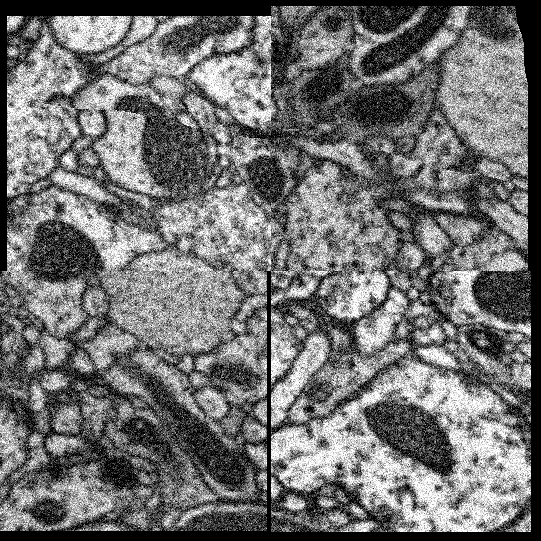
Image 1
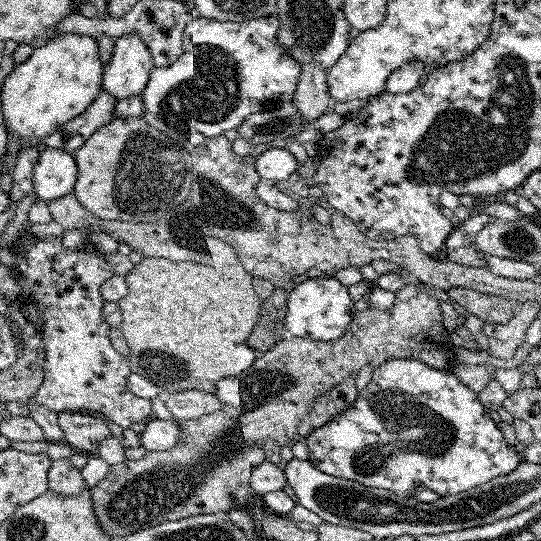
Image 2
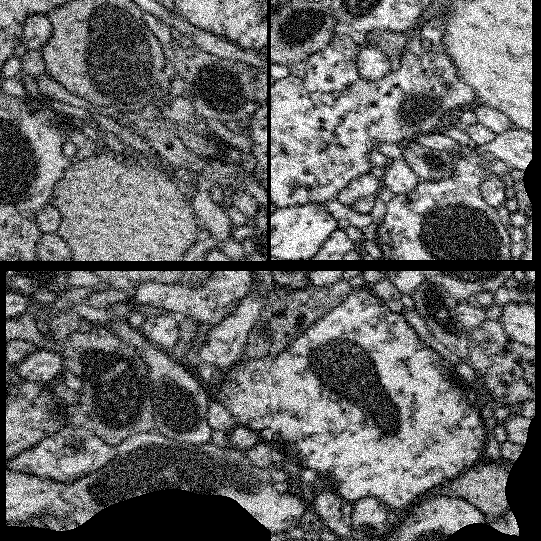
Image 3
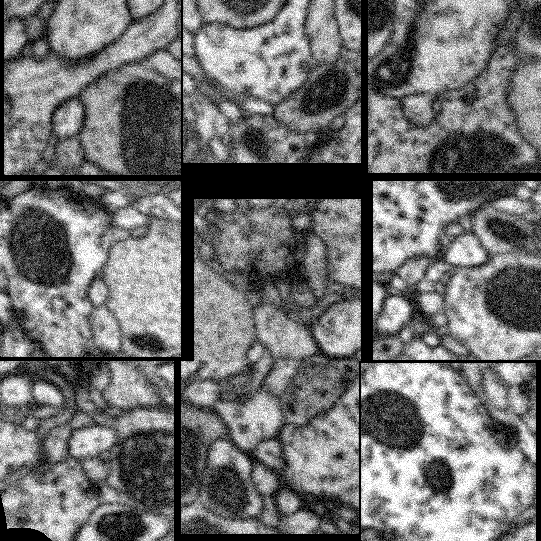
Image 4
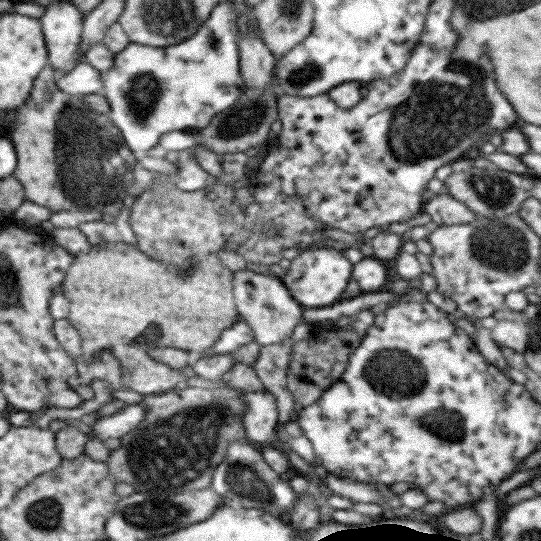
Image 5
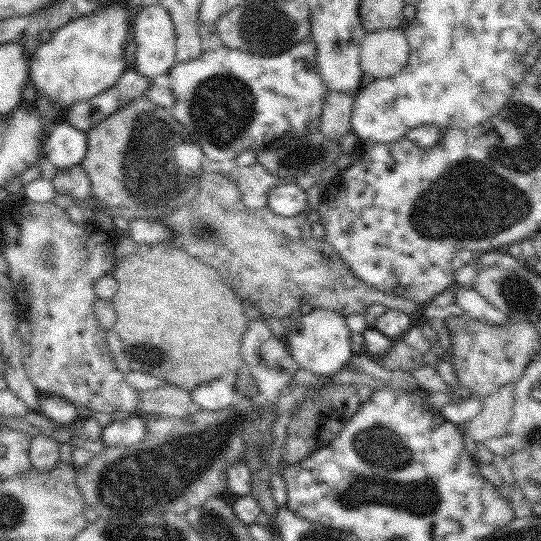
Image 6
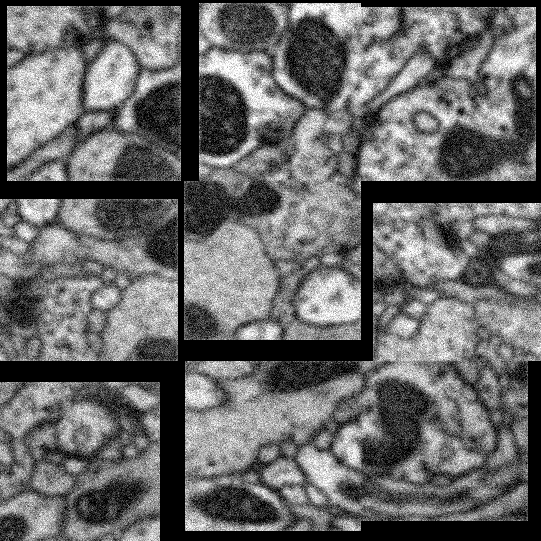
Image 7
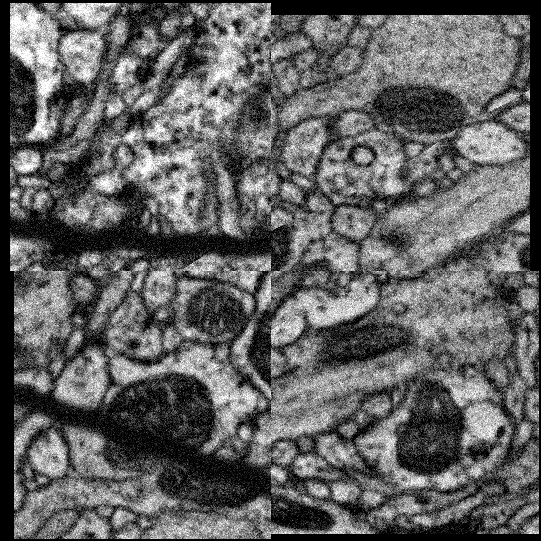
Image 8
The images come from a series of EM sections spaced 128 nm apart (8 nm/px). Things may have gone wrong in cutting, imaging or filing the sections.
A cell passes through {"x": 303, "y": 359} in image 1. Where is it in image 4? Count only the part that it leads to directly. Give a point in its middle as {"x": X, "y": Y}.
{"x": 260, "y": 418}

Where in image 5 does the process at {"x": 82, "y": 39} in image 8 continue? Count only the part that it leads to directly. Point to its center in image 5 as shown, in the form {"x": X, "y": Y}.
{"x": 285, "y": 19}

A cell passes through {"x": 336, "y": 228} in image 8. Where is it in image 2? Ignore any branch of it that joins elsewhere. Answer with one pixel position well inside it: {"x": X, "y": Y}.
{"x": 64, "y": 480}

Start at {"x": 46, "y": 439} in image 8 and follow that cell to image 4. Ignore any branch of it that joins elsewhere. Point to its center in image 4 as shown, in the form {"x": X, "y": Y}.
{"x": 67, "y": 120}

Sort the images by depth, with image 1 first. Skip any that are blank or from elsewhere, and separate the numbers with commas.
1, 3, 4, 5, 6, 2, 7, 8

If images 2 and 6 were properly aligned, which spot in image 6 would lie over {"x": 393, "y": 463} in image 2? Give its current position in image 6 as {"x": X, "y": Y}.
{"x": 375, "y": 509}

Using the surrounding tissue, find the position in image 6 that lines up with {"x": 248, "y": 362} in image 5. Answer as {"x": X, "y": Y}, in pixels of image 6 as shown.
{"x": 238, "y": 405}

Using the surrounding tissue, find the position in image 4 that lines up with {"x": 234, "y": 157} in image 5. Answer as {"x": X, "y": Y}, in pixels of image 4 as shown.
{"x": 295, "y": 141}

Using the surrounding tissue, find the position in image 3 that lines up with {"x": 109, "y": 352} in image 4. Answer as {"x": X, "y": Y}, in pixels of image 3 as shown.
{"x": 72, "y": 275}

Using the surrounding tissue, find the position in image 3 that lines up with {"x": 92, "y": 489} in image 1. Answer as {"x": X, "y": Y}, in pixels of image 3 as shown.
{"x": 36, "y": 413}

